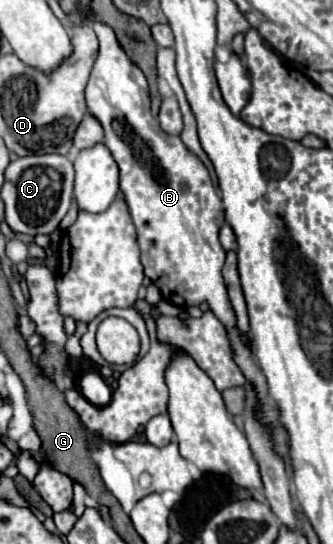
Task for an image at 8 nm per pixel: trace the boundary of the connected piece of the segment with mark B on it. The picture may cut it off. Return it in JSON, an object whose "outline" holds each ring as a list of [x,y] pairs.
{"outline":[[[92,22],[92,28],[100,40],[100,54],[96,58],[94,70],[90,74],[88,86],[86,86],[86,106],[88,114],[94,116],[102,128],[104,128],[104,146],[110,150],[112,158],[118,164],[120,170],[120,198],[126,202],[128,212],[132,216],[132,222],[136,226],[138,234],[138,246],[140,246],[140,258],[144,266],[144,274],[160,288],[164,300],[188,308],[188,306],[198,306],[200,302],[208,302],[210,310],[226,324],[232,348],[234,348],[234,358],[240,370],[244,372],[246,380],[250,380],[260,396],[260,410],[262,410],[262,422],[278,422],[278,410],[268,402],[268,392],[266,392],[266,378],[260,372],[248,340],[240,336],[236,322],[234,322],[234,312],[230,310],[230,302],[226,302],[226,286],[222,282],[222,262],[226,252],[222,250],[218,242],[218,230],[224,224],[224,210],[222,210],[222,200],[218,198],[210,174],[206,166],[184,146],[180,136],[170,136],[166,134],[158,120],[150,114],[150,94],[148,94],[148,82],[146,76],[138,66],[134,66],[124,50],[118,46],[116,34],[112,32],[110,26],[102,22]]]}

